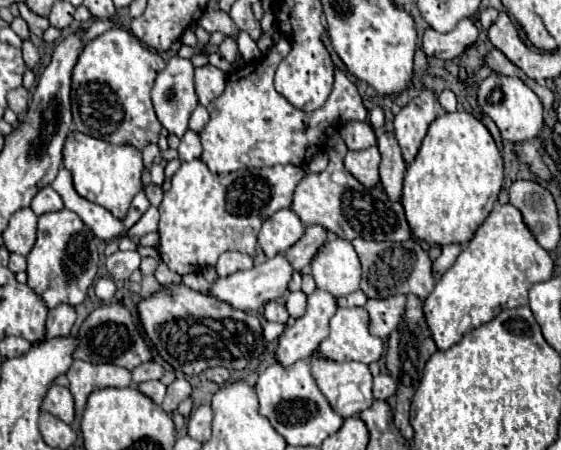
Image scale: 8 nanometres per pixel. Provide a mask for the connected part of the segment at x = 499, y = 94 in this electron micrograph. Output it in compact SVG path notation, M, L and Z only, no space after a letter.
M496 72L490 74L486 80L480 82L478 104L496 122L502 138L508 142L530 142L544 126L542 102L520 78L510 78Z

